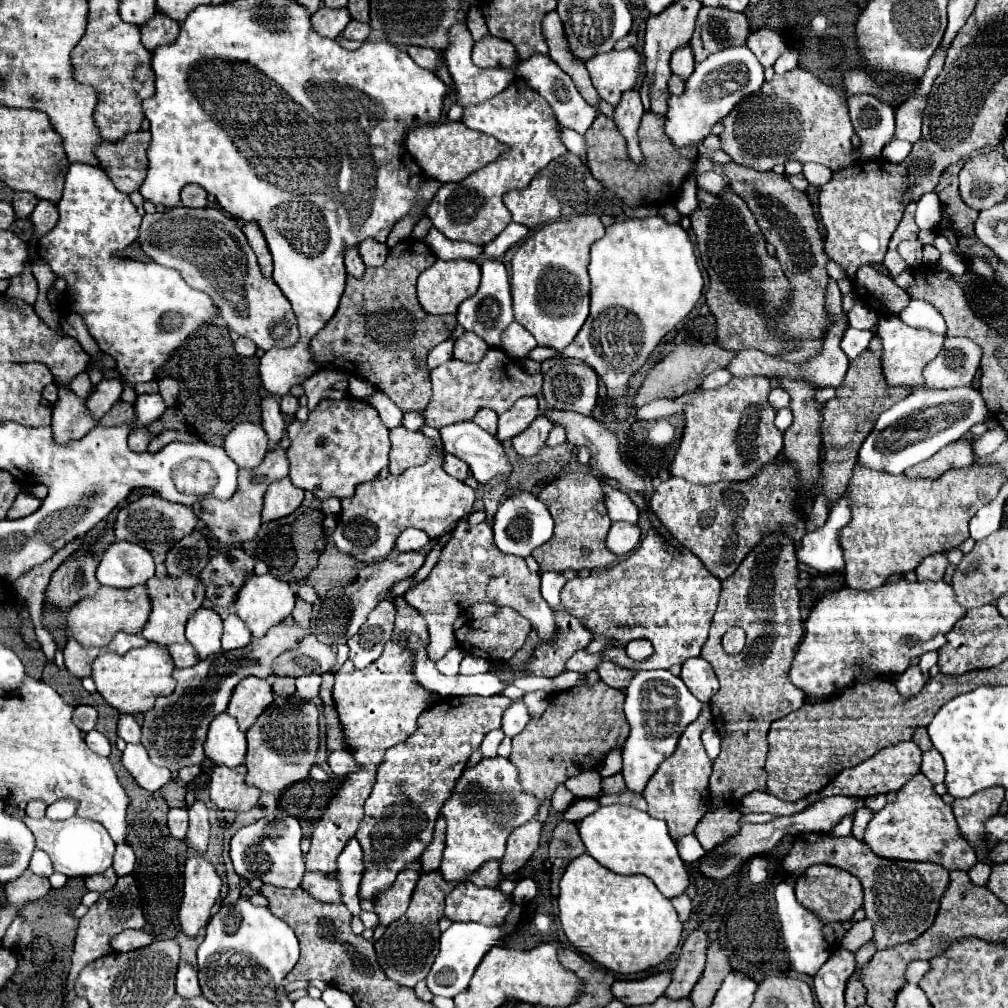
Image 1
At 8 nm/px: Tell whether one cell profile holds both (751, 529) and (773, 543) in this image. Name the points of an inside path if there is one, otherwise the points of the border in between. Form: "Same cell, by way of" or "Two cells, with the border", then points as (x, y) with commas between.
Two cells, with the border (745, 558), (753, 550), (753, 547), (756, 547), (762, 541), (762, 538), (765, 538), (767, 533), (778, 530), (787, 531), (798, 543)

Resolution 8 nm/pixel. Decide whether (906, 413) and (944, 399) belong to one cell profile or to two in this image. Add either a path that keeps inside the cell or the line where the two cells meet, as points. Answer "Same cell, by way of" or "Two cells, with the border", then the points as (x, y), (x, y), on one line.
Same cell, by way of (908, 407)

